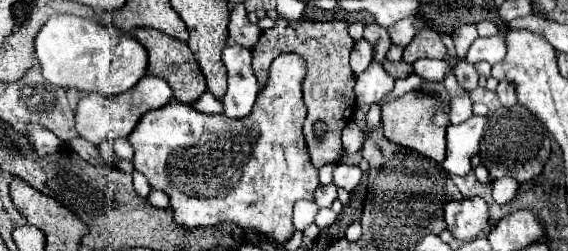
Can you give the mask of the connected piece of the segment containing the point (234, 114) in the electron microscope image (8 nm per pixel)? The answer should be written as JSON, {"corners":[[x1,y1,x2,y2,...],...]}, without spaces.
{"corners":[[230,43,222,53,222,61,228,71,228,91,222,99,224,113,230,119,242,119,252,111,252,105,260,91,256,75,252,71,250,49]]}

